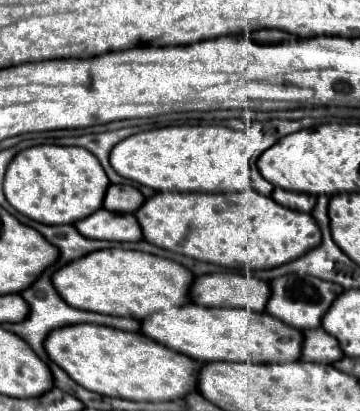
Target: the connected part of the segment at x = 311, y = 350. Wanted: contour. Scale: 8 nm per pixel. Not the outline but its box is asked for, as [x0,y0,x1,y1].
[301,328,343,364]

